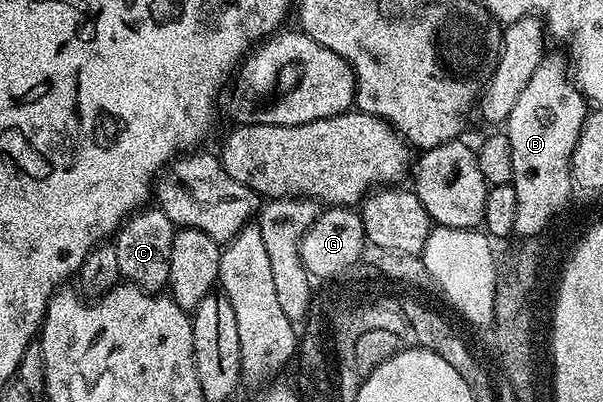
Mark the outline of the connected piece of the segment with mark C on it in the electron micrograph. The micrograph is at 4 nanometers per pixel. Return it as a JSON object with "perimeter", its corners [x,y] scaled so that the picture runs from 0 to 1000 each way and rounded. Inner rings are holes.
{"perimeter":[[[265,517],[224,522],[204,550],[187,585],[201,689],[211,704],[234,721],[262,726],[282,699],[282,649],[285,647],[285,597],[292,570],[289,552]]]}

